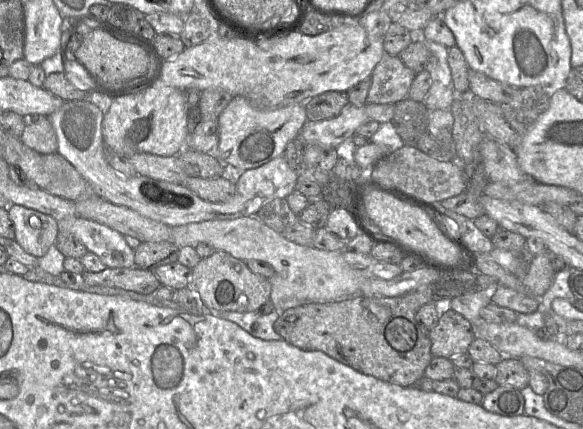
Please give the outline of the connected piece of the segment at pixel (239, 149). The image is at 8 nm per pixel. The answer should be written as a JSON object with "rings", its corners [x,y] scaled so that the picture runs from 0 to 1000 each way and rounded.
{"rings":[[[401,224],[374,270],[376,333],[369,364],[407,401],[441,392],[487,361],[492,336],[511,319],[525,284],[521,240],[453,259],[434,249],[424,228]]]}

